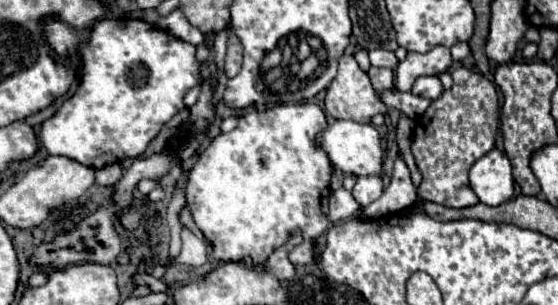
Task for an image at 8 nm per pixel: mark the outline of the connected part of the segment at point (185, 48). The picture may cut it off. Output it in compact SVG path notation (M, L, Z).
M51 19L45 23L45 37L55 53L81 59L83 77L77 93L65 101L51 119L43 123L39 133L41 145L47 147L51 155L75 159L91 169L101 169L127 157L139 157L149 141L161 131L161 127L185 107L185 93L199 83L195 47L141 19L101 19L93 25L87 43L81 43L77 31L67 23Z

